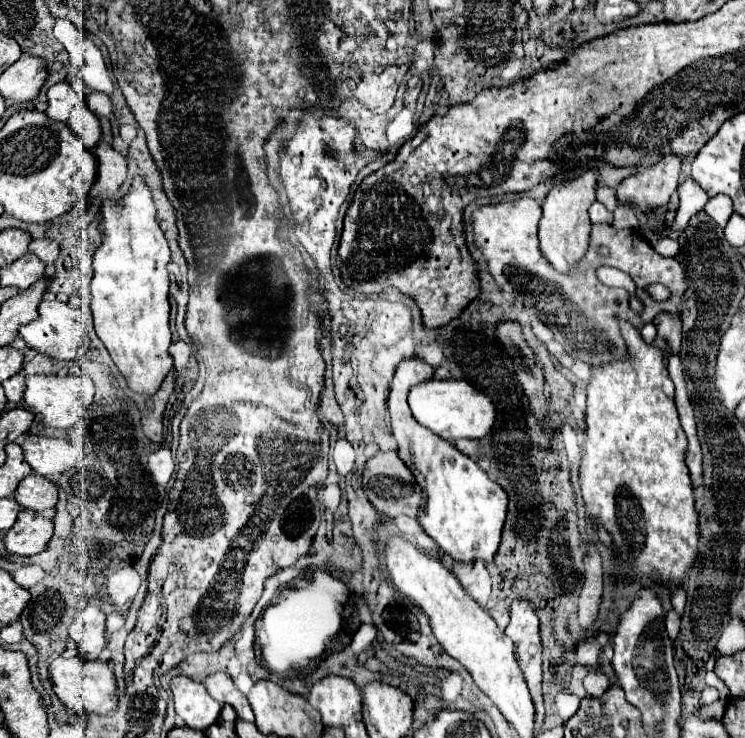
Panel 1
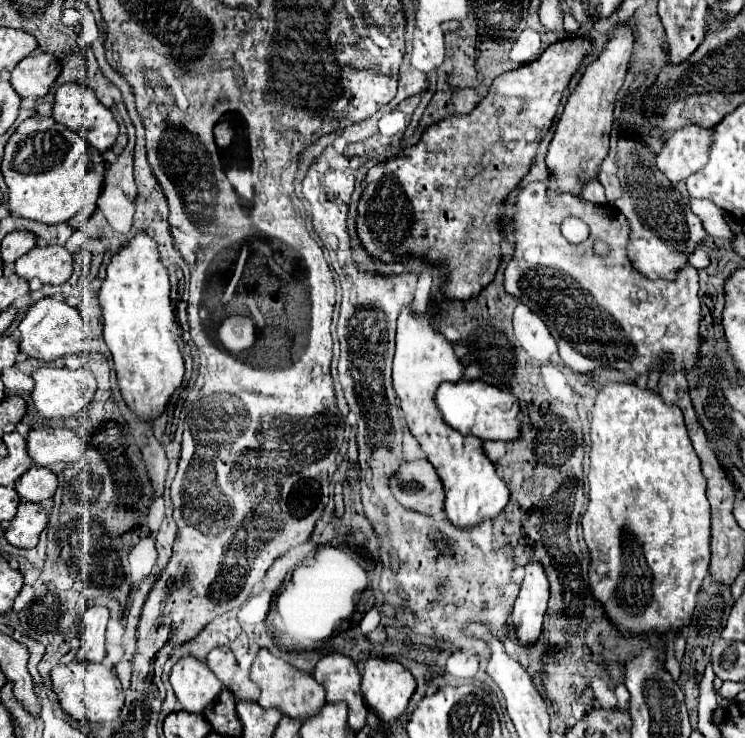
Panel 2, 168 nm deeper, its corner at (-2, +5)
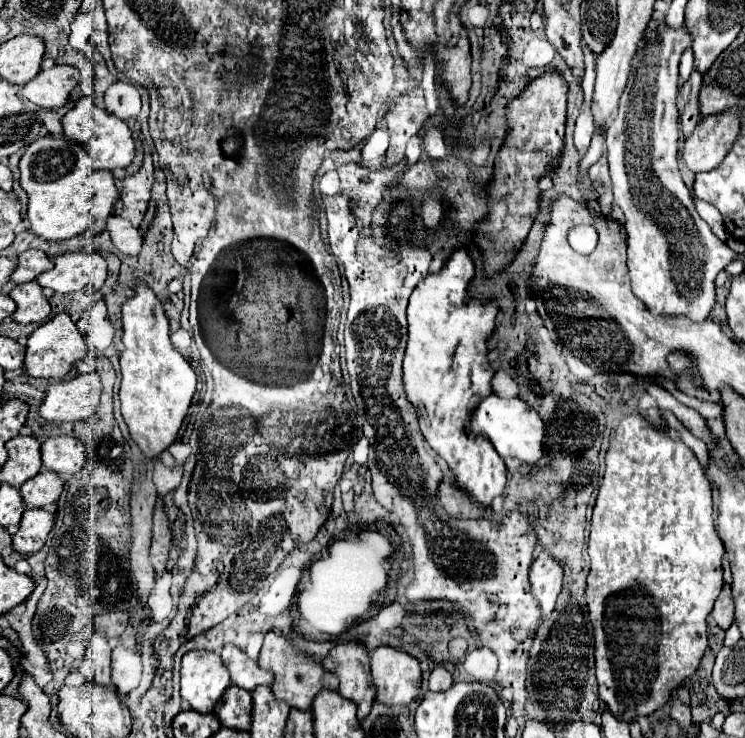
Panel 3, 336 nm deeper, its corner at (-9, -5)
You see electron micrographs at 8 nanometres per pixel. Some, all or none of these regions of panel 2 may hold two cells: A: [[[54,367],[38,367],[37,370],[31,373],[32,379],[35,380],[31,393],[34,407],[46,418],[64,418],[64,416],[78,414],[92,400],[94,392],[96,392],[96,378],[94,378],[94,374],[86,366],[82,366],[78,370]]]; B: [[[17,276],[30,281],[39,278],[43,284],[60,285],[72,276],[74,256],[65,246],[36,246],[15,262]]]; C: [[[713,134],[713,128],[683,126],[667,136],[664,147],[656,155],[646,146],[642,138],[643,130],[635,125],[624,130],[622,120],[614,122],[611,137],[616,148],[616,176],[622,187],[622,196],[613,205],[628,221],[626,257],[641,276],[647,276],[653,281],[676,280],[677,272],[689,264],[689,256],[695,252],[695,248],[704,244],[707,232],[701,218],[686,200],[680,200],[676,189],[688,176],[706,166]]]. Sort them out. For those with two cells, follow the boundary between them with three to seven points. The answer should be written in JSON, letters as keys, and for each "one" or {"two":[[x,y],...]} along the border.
{"A":"one","B":"one","C":{"two":[[657,155],[656,166],[677,185]]}}

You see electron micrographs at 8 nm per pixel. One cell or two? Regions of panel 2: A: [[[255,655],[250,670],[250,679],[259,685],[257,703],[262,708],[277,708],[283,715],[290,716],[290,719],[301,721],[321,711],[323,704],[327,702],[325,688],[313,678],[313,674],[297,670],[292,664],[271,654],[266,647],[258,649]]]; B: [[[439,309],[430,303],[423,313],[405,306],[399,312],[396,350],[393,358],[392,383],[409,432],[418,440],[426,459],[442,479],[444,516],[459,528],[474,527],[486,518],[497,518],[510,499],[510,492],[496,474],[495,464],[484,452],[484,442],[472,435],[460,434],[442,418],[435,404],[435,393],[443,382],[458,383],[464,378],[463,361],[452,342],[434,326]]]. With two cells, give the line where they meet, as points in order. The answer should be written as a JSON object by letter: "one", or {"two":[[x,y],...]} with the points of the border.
{"A":"one","B":"one"}

